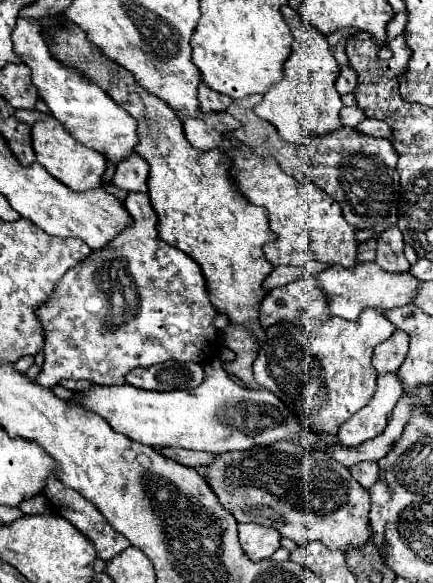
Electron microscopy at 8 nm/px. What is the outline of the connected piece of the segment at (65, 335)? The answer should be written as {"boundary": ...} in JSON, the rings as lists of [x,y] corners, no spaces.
{"boundary":[[[128,193],[124,207],[134,219],[130,229],[116,239],[116,245],[92,251],[82,263],[78,263],[78,267],[64,273],[64,279],[56,285],[52,299],[36,309],[36,317],[40,319],[44,331],[44,365],[42,373],[34,381],[42,387],[54,387],[62,379],[122,385],[128,371],[164,363],[172,357],[182,363],[202,363],[206,359],[204,353],[208,353],[210,343],[216,339],[216,329],[212,325],[216,309],[208,299],[200,265],[196,265],[196,261],[180,249],[158,239],[158,219],[146,193]]]}

